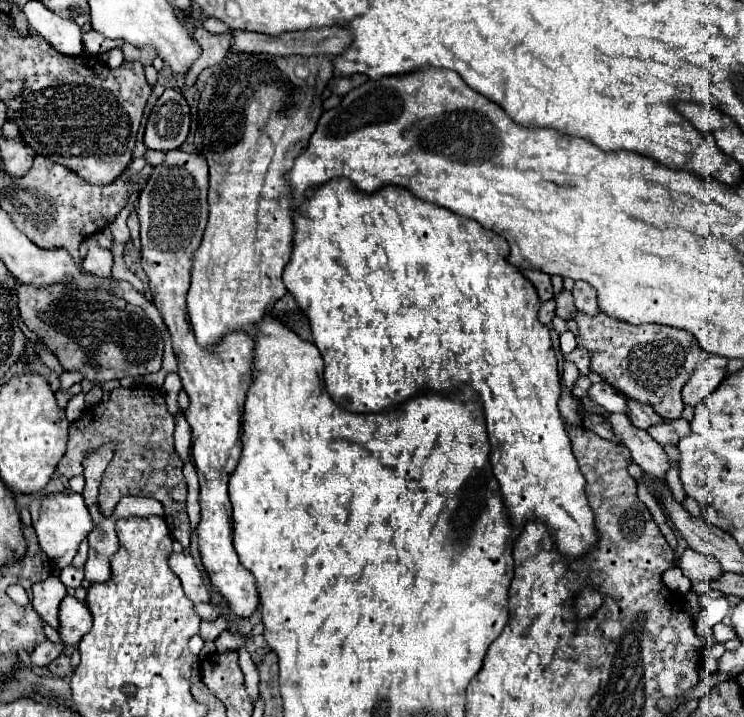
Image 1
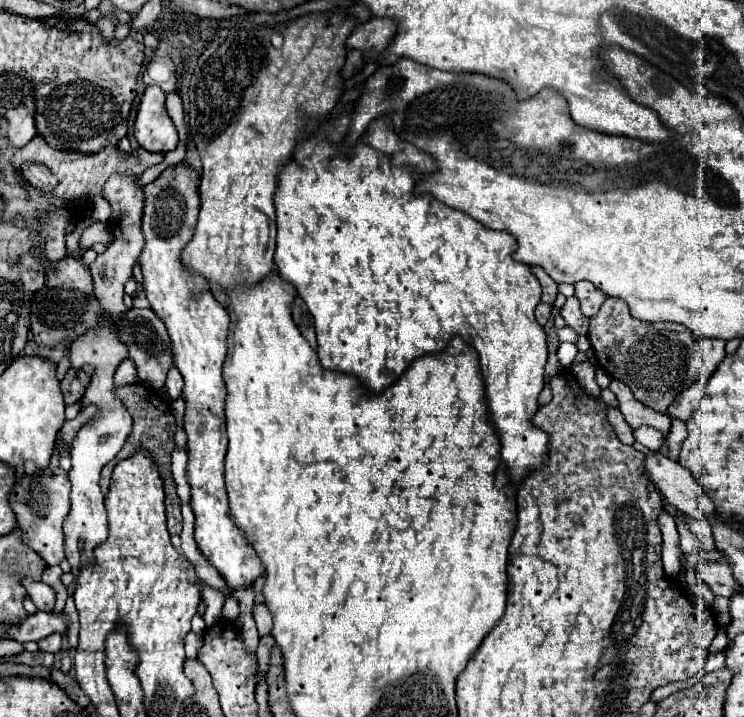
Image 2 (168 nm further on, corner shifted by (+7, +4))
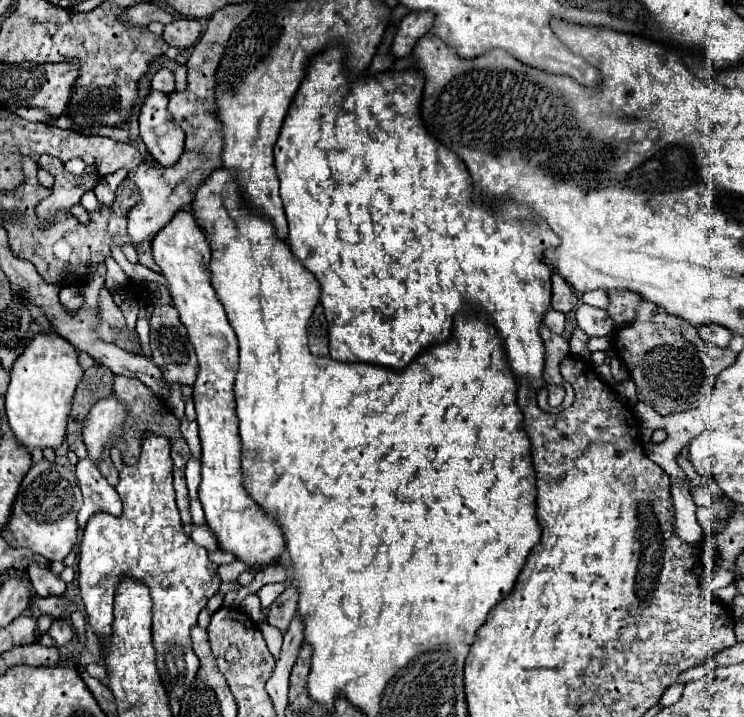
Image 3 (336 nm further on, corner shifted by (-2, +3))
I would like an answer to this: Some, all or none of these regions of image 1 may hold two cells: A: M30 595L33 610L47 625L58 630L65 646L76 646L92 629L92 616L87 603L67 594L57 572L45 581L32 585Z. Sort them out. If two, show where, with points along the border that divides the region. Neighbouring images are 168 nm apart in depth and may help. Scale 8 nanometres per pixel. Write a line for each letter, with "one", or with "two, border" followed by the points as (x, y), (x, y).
A: two, border (67, 595), (60, 601), (58, 607), (58, 630)

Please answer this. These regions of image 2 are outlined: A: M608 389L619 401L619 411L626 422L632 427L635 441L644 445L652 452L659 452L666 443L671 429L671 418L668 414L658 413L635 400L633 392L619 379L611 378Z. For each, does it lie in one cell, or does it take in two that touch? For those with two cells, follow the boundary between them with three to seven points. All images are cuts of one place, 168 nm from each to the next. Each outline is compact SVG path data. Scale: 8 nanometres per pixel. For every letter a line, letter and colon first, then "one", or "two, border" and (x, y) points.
A: two, border (633, 430), (641, 425), (651, 426), (663, 435), (665, 441)

